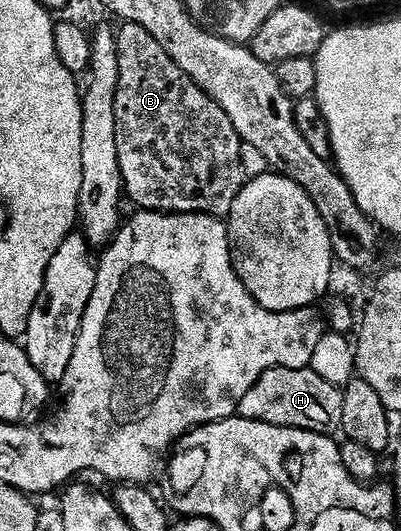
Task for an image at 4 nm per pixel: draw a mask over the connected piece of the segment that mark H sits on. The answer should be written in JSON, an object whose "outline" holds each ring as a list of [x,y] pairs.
{"outline":[[[311,368],[270,369],[249,387],[249,395],[241,399],[238,416],[250,421],[264,421],[288,429],[304,429],[314,433],[335,435],[343,428],[343,389],[325,383]]]}

